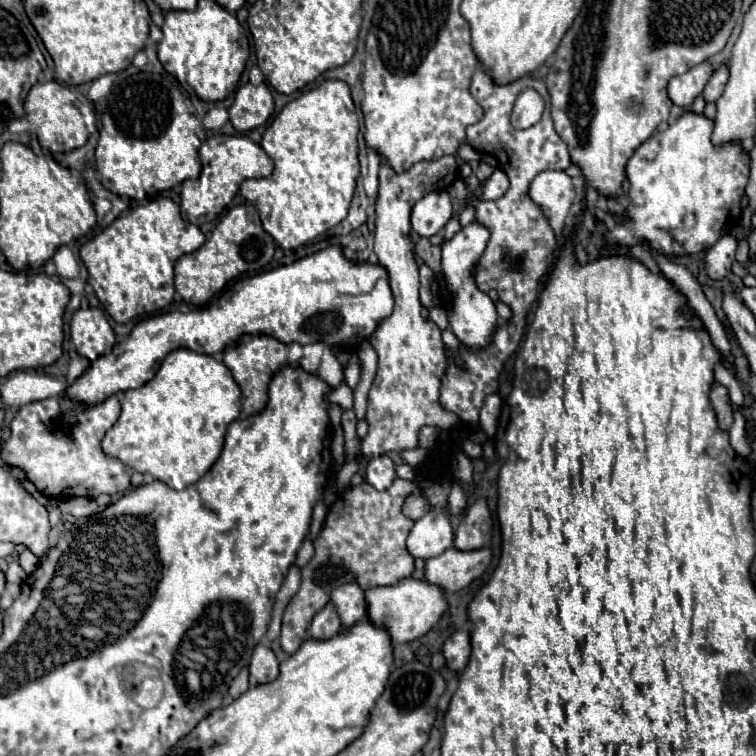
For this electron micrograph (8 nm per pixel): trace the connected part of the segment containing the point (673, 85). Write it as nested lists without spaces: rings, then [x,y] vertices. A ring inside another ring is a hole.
[[[699,63],[683,75],[675,75],[669,79],[669,97],[679,107],[691,107],[693,99],[703,93],[705,83],[709,81],[713,69],[709,63]]]

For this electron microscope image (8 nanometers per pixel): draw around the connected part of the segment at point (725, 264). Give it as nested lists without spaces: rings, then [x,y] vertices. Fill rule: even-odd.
[[[731,235],[721,237],[713,247],[709,247],[705,257],[703,257],[707,277],[713,279],[713,281],[725,279],[729,275],[729,271],[731,271],[735,251],[737,251],[737,241]]]

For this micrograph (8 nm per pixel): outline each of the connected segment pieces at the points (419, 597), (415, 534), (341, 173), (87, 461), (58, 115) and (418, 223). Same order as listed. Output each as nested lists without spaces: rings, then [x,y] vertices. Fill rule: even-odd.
[[[407,577],[397,585],[369,589],[365,591],[365,597],[367,597],[369,619],[375,625],[387,629],[387,633],[395,643],[407,643],[417,637],[423,637],[431,627],[439,623],[441,615],[447,613],[449,609],[445,591],[439,585],[433,585],[425,579],[413,579],[413,577]]]
[[[443,509],[427,511],[419,521],[415,521],[407,539],[409,553],[421,559],[437,557],[451,545],[453,545],[453,527]]]
[[[323,81],[321,87],[315,87],[303,93],[299,99],[287,103],[283,111],[273,119],[271,127],[267,127],[261,147],[273,159],[275,169],[269,177],[243,181],[241,195],[247,201],[255,203],[263,229],[283,249],[295,249],[307,243],[347,217],[349,203],[355,191],[355,179],[359,175],[357,135],[359,135],[359,119],[345,81]]]
[[[61,395],[29,403],[23,409],[19,409],[19,413],[15,415],[15,419],[11,423],[11,437],[9,437],[9,441],[3,443],[1,457],[5,463],[21,467],[27,473],[29,481],[37,487],[37,491],[41,491],[47,497],[57,497],[57,499],[91,497],[91,499],[95,499],[101,493],[109,493],[109,495],[121,493],[131,487],[131,483],[129,483],[131,475],[119,459],[109,457],[101,451],[101,439],[107,433],[107,429],[111,429],[115,425],[115,421],[119,419],[119,413],[121,413],[121,407],[119,407],[119,399],[115,395],[111,395],[109,399],[105,399],[103,403],[99,403],[95,407],[85,407],[81,403],[65,399]]]
[[[57,81],[35,83],[25,99],[25,117],[31,129],[37,133],[43,149],[51,153],[67,153],[83,147],[96,128],[96,117],[92,104],[75,88],[65,87]]]
[[[433,191],[419,199],[411,209],[411,229],[421,237],[433,237],[451,219],[451,199],[447,191]]]

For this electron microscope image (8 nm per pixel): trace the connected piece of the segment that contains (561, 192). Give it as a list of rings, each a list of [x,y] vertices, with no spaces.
[[[543,171],[531,183],[531,199],[543,207],[553,231],[561,237],[569,209],[577,201],[573,179],[565,171]]]

